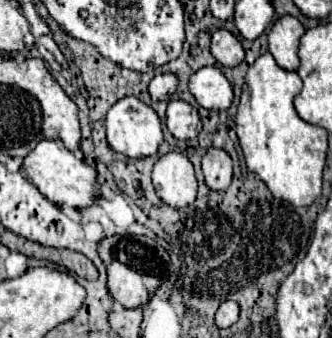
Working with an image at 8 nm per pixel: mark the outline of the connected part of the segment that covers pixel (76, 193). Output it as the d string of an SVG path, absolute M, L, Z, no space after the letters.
M42 140L28 156L22 160L22 170L28 180L54 204L64 204L70 208L86 208L96 198L96 176L98 172L90 168L84 160L78 160L60 140Z

